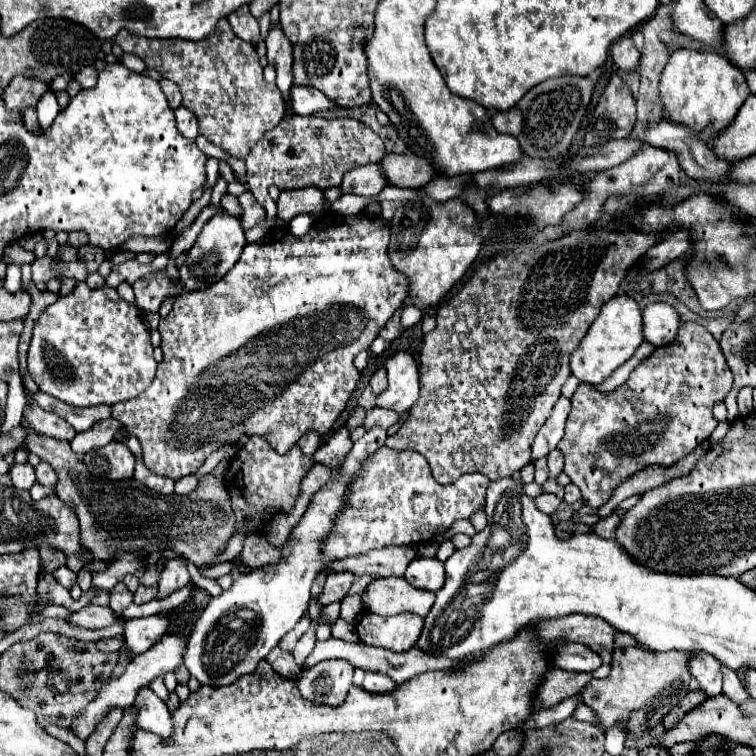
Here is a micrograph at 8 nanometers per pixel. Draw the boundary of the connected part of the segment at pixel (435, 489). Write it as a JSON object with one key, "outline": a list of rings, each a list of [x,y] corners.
{"outline":[[[388,446],[378,448],[366,462],[364,462],[364,472],[362,476],[352,484],[352,498],[348,500],[346,508],[340,512],[336,528],[332,536],[324,542],[324,552],[332,560],[342,560],[346,556],[356,556],[370,552],[374,548],[386,548],[386,546],[402,546],[402,544],[420,544],[428,542],[434,538],[436,532],[448,530],[458,518],[470,518],[474,512],[482,510],[486,506],[486,488],[488,488],[488,478],[480,472],[464,474],[460,476],[454,484],[442,486],[438,484],[430,468],[426,464],[426,458],[418,452],[412,450],[390,450]]]}

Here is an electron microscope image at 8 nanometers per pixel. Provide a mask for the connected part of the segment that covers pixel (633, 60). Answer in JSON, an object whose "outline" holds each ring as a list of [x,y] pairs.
{"outline":[[[622,36],[620,40],[616,40],[610,52],[612,52],[614,64],[616,64],[620,70],[630,70],[630,68],[634,68],[634,66],[638,64],[638,60],[640,60],[640,52],[636,50],[632,38],[628,38],[628,36]]]}

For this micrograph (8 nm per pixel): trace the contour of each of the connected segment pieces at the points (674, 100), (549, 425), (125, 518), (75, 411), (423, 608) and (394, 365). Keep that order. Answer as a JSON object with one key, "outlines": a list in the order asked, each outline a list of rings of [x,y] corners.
{"outlines":[[[[674,50],[670,54],[658,92],[666,120],[684,124],[694,132],[702,132],[704,128],[712,126],[712,136],[718,136],[734,122],[736,112],[750,96],[750,88],[742,70],[734,68],[720,54],[694,50]]],[[[562,396],[554,406],[552,416],[544,422],[544,426],[536,434],[536,440],[532,444],[532,460],[538,460],[544,456],[540,450],[554,450],[558,446],[558,442],[564,436],[564,424],[566,424],[568,412],[570,412],[570,400]]],[[[28,428],[26,448],[52,464],[58,474],[56,494],[74,508],[80,520],[80,544],[90,552],[90,556],[68,556],[66,566],[72,572],[80,572],[88,562],[110,560],[116,550],[174,550],[196,566],[208,564],[224,550],[234,532],[234,510],[230,508],[230,498],[222,480],[216,476],[206,476],[200,480],[198,488],[186,496],[178,494],[156,494],[148,490],[138,480],[96,480],[90,476],[86,464],[74,454],[70,442],[40,436]]],[[[28,390],[28,396],[32,396],[42,408],[68,420],[68,424],[72,424],[76,432],[90,430],[96,422],[112,416],[112,406],[108,406],[108,404],[98,404],[98,406],[90,406],[90,408],[74,408],[70,404],[62,404],[60,400],[54,400],[52,396],[46,396],[44,392],[30,392]]],[[[388,576],[388,578],[374,578],[364,592],[362,608],[380,616],[396,616],[400,612],[412,612],[420,618],[426,618],[432,604],[434,592],[418,592],[412,588],[404,578]]],[[[398,352],[386,362],[388,388],[376,398],[378,408],[406,412],[420,396],[418,362],[408,352]]]]}

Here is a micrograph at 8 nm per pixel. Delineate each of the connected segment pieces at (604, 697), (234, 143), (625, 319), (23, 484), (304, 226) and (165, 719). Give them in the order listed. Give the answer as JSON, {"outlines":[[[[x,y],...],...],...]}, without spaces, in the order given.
{"outlines":[[[[618,634],[614,636],[612,672],[602,680],[590,680],[580,692],[580,698],[592,708],[602,730],[622,724],[626,730],[626,746],[636,746],[638,740],[644,740],[688,694],[688,682],[692,676],[686,672],[684,656],[686,652],[650,652],[642,646],[630,646]]],[[[226,18],[218,20],[212,36],[198,42],[182,38],[152,40],[122,30],[116,36],[116,44],[124,52],[142,58],[148,68],[158,70],[164,78],[178,84],[182,106],[198,118],[200,134],[236,158],[244,160],[246,152],[250,152],[250,144],[256,144],[262,134],[274,128],[284,116],[282,94],[276,84],[264,82],[254,44],[234,36]]],[[[614,296],[608,300],[598,318],[588,328],[586,336],[580,340],[578,348],[570,356],[572,374],[586,384],[598,384],[608,378],[618,366],[622,366],[634,350],[642,344],[642,308],[630,296]]],[[[28,462],[26,464],[14,464],[10,470],[10,476],[12,476],[14,486],[22,488],[22,490],[30,490],[30,486],[36,482],[34,468]]],[[[296,216],[292,222],[290,222],[290,232],[294,236],[304,236],[312,226],[312,220],[308,216]]],[[[144,688],[138,694],[138,700],[134,704],[138,704],[138,728],[140,730],[152,732],[160,736],[162,740],[172,738],[172,732],[174,732],[172,716],[166,704],[150,688]]]]}

